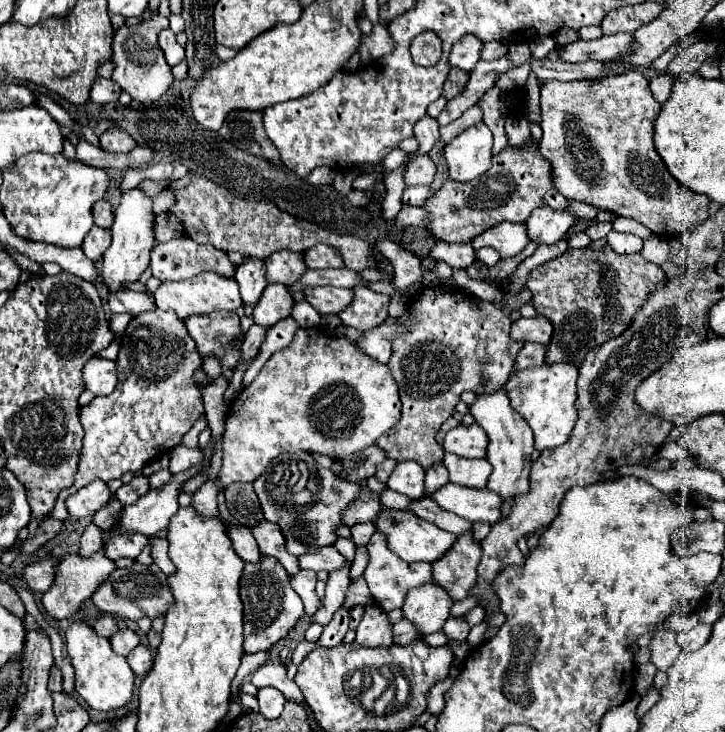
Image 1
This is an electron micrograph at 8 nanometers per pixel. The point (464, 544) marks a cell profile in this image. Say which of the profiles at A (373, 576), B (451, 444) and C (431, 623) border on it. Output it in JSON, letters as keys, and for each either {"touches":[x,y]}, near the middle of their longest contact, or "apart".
{"A":{"touches":[431,571]},"B":"apart","C":{"touches":[444,588]}}

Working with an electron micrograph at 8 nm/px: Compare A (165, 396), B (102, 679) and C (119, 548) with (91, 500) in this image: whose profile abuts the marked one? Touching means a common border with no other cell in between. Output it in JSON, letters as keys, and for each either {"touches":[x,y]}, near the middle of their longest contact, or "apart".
{"A":{"touches":[78,490]},"B":"apart","C":"apart"}

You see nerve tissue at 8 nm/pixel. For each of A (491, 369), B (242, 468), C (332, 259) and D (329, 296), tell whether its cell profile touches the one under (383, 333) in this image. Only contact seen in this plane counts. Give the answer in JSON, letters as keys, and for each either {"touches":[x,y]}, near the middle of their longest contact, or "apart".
{"A":{"touches":[393,336]},"B":{"touches":[368,355]},"C":"apart","D":"apart"}

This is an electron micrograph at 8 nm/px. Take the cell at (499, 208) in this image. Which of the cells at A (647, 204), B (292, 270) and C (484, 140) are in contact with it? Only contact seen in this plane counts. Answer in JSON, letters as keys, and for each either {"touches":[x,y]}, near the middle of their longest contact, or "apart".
{"A":{"touches":[552,175]},"B":"apart","C":{"touches":[473,178]}}

